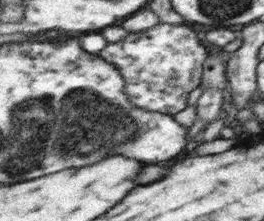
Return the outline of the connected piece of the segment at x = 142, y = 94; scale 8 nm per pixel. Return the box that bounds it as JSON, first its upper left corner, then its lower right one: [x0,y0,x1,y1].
[100,22,211,116]

